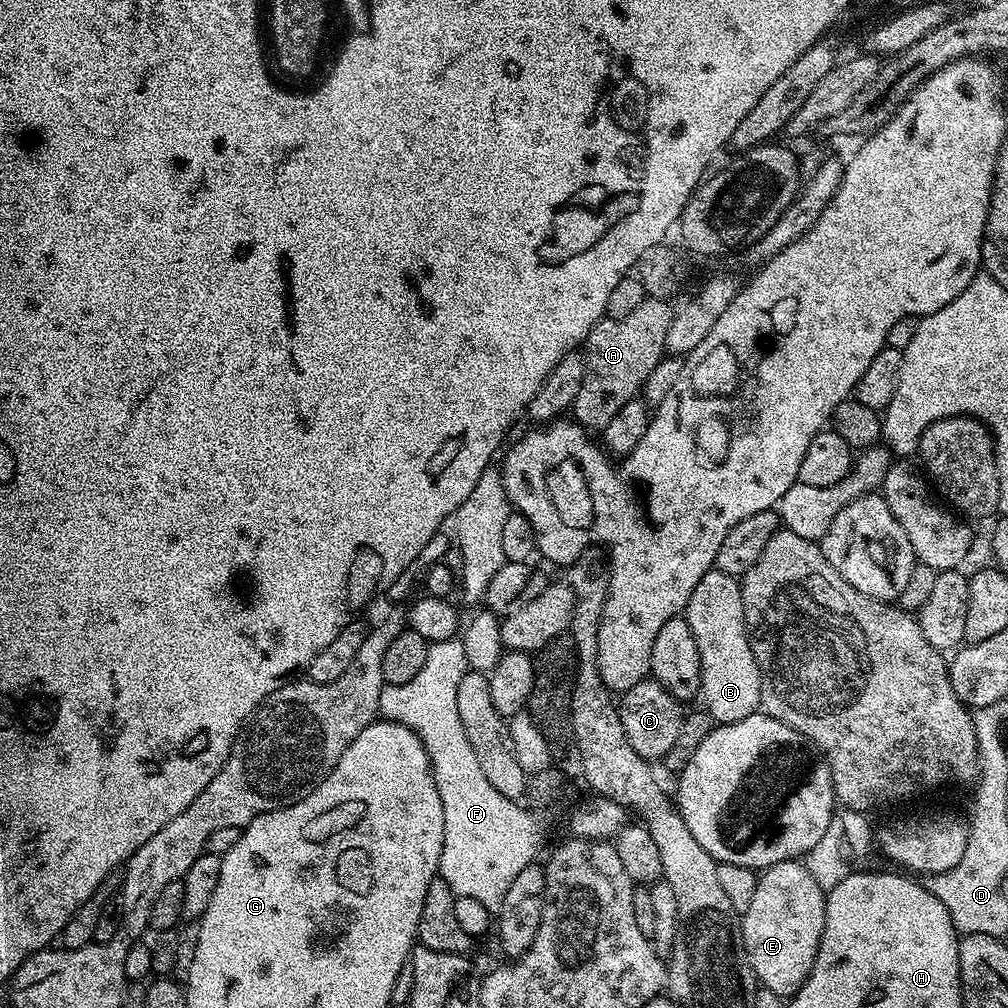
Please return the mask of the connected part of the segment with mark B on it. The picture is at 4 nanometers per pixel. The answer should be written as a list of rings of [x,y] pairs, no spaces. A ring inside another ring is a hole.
[[[715,570],[702,574],[702,582],[698,582],[694,594],[690,594],[686,619],[690,630],[694,630],[694,642],[698,642],[703,711],[709,712],[716,724],[738,722],[757,712],[760,707],[760,671],[744,625],[740,580]]]

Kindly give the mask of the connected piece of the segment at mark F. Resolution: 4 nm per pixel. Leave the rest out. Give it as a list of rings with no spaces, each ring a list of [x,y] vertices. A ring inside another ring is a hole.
[[[453,641],[438,642],[428,645],[426,666],[418,670],[415,678],[401,684],[385,684],[380,695],[379,715],[395,724],[404,724],[419,734],[424,741],[424,749],[432,763],[434,782],[438,786],[438,794],[442,798],[442,814],[446,818],[446,834],[442,846],[440,871],[438,873],[450,886],[456,897],[475,898],[495,914],[502,906],[502,898],[506,898],[506,890],[514,883],[514,878],[521,870],[526,870],[536,859],[540,847],[544,844],[544,832],[540,824],[521,805],[510,798],[502,798],[494,786],[490,786],[486,774],[482,774],[482,766],[478,766],[478,757],[470,746],[470,738],[466,738],[466,730],[462,730],[462,718],[458,718],[458,682],[459,671],[452,669]]]

